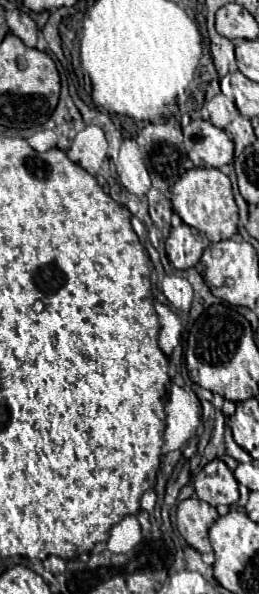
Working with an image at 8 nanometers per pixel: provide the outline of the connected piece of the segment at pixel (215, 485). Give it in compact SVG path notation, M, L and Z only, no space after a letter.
M214 459L196 477L194 489L198 499L208 505L232 505L238 501L238 483L226 463Z

